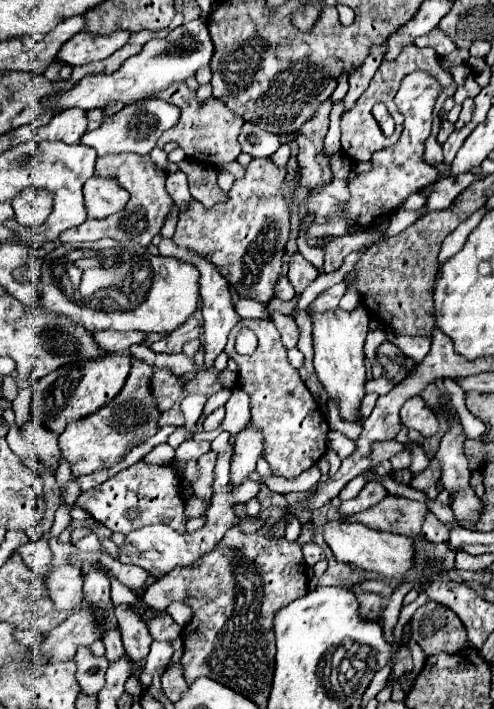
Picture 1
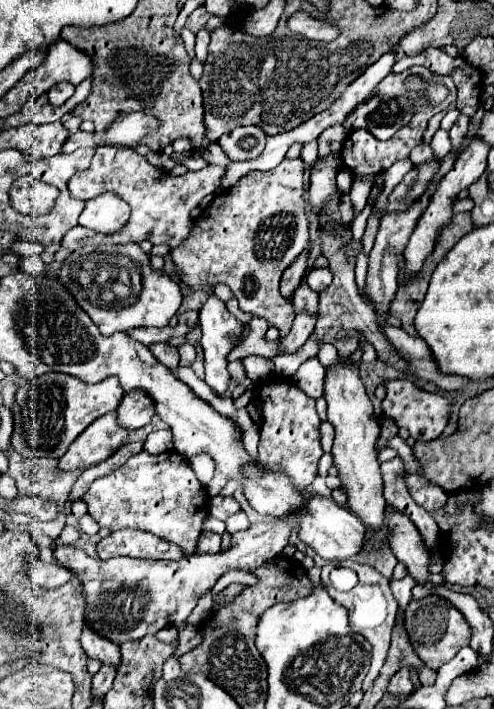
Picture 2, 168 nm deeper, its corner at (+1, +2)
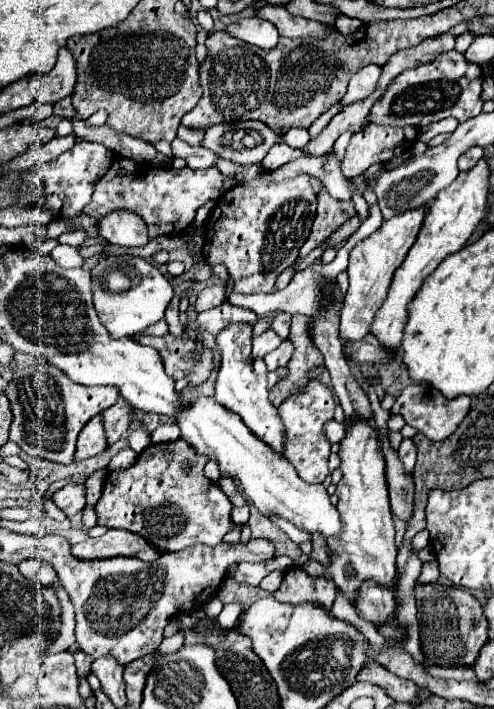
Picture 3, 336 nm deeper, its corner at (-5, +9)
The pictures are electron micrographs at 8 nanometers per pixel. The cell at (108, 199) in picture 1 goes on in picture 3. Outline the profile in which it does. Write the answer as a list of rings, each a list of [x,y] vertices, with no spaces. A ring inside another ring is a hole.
[[[113,211],[99,221],[101,237],[119,247],[143,247],[149,243],[145,223],[129,211]]]

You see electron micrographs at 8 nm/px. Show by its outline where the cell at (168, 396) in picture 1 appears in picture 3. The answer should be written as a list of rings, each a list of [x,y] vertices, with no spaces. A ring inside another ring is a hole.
[[[119,399],[113,407],[109,407],[105,413],[101,413],[101,417],[103,417],[107,441],[115,443],[117,439],[121,439],[125,435],[125,431],[131,425],[131,407],[123,399]]]

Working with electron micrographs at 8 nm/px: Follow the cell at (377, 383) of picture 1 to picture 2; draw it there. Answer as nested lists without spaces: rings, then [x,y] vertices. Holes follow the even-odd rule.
[[[401,378],[387,380],[385,390],[387,390],[387,394],[381,404],[381,410],[385,416],[391,416],[399,428],[407,428],[415,440],[439,438],[439,434],[443,432],[447,418],[449,418],[449,400],[447,398],[443,398],[439,394],[425,392],[425,390],[417,388],[413,382],[401,380]]]

